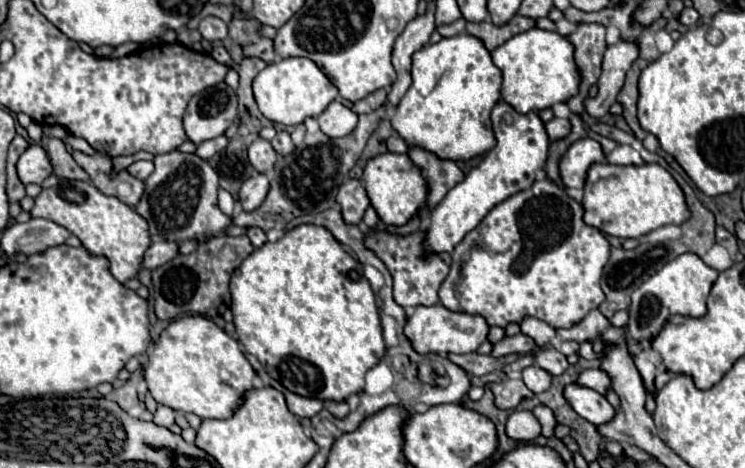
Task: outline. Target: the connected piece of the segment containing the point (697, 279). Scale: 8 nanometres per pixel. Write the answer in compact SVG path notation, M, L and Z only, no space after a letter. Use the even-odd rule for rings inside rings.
M682 254L668 262L660 272L650 276L634 294L630 304L628 334L634 342L652 340L668 322L668 316L680 314L690 318L700 318L706 314L706 298L716 280L718 272L706 266L696 254Z

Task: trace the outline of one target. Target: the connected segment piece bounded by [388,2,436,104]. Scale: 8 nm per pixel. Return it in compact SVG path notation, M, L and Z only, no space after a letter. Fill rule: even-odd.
M430 2L426 14L416 16L404 28L404 32L396 38L394 52L392 52L392 64L398 72L398 78L390 86L388 102L398 104L402 100L402 96L406 94L406 90L410 88L410 82L412 82L412 76L410 76L412 54L414 54L414 50L420 50L422 46L426 46L426 42L430 40L430 34L434 32L434 28L436 28L434 26L434 2Z

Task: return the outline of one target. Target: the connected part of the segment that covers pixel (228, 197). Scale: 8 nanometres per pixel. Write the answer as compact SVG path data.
M220 189L218 192L218 205L220 209L228 216L232 216L235 205L235 200L232 195L224 190Z

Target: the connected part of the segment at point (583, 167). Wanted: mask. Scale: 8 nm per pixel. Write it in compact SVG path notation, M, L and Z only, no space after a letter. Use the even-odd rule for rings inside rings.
M582 138L574 142L560 162L560 174L566 184L566 193L574 200L581 202L588 168L596 162L606 162L602 146L592 138Z

